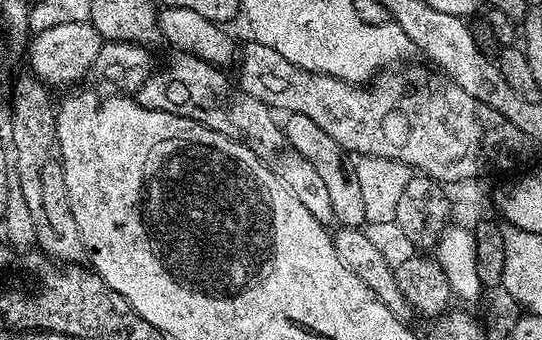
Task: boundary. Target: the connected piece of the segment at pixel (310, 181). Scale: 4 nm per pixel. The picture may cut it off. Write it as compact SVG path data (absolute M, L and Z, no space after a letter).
M180 52L170 53L169 63L158 69L135 92L135 100L143 108L171 112L175 116L183 116L187 120L195 120L255 152L295 197L315 216L315 220L326 224L334 221L331 212L331 199L327 187L319 177L319 172L311 168L311 160L305 159L295 148L289 147L282 123L276 122L274 111L263 100L257 98L256 93L240 90L231 79L225 78L224 69L204 62L193 54Z

